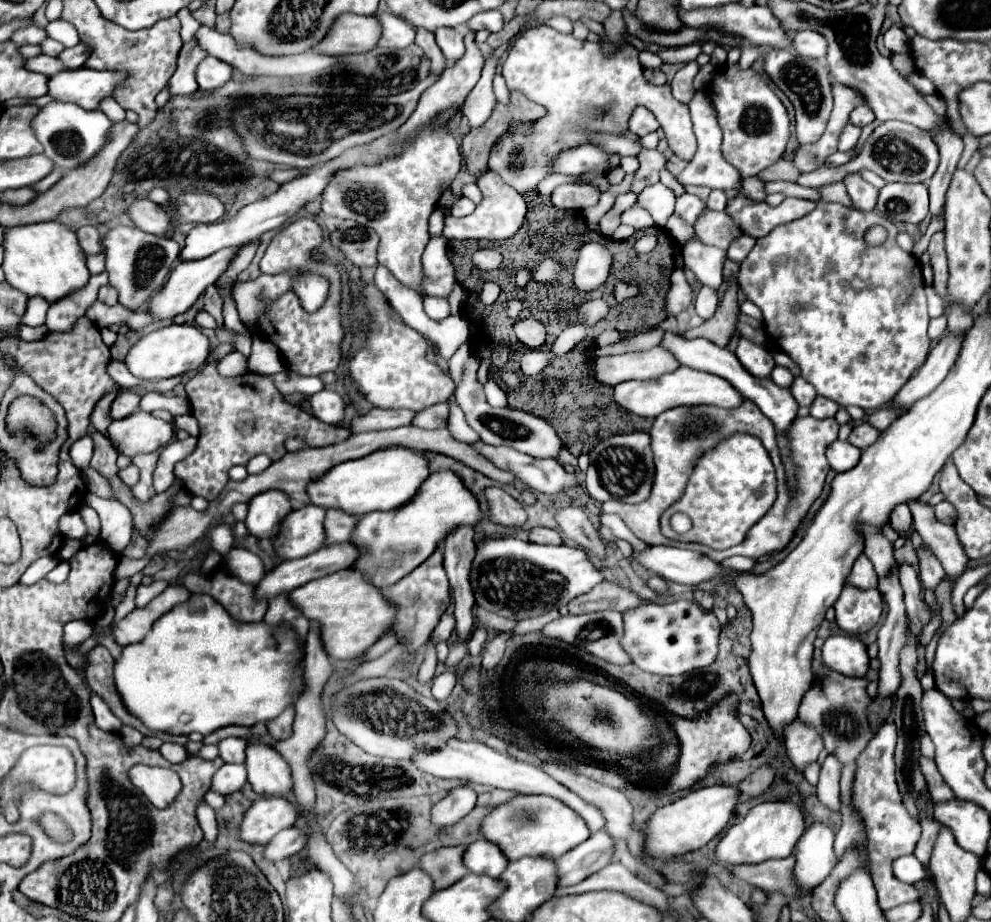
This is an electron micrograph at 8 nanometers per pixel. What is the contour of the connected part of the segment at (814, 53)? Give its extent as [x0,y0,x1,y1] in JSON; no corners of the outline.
[795,30,827,58]

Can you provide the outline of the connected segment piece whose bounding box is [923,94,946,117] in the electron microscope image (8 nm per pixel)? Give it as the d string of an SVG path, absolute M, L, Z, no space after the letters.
M938 94L923 95L926 102L933 108L938 115L945 117L946 104Z

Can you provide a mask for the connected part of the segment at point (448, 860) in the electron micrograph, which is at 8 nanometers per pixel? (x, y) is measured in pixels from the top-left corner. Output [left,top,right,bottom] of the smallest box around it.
[419,846,467,890]

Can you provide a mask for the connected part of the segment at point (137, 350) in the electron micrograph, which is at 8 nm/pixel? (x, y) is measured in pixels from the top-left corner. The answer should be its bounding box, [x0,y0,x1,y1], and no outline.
[125,324,209,380]

